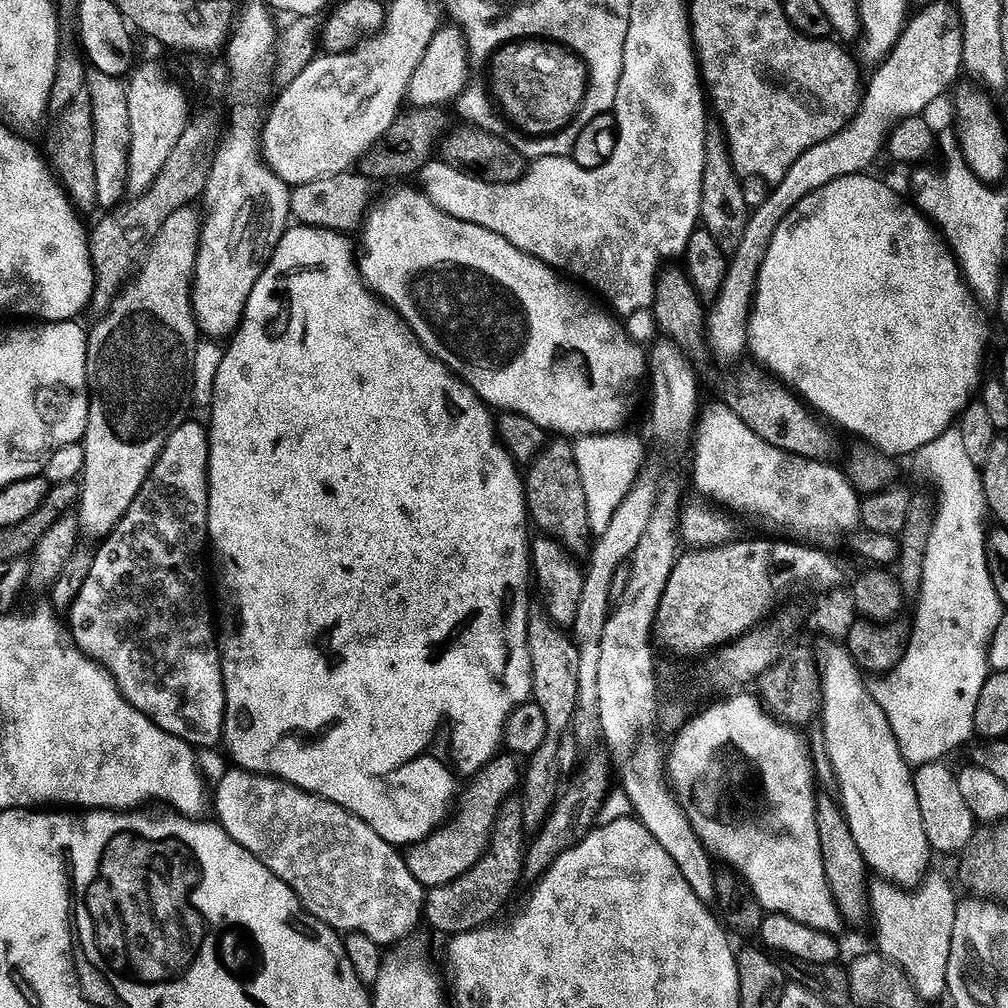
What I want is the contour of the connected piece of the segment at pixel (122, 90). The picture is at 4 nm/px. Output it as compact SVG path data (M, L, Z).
M95 70L89 71L87 75L93 106L96 203L101 209L111 210L125 199L128 192L130 110L126 110L126 84L121 77L102 74Z

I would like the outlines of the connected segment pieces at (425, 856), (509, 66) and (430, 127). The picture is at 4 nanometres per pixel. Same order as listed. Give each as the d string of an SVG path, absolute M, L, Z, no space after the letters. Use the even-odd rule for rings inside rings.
M512 754L493 756L463 785L454 804L454 814L449 815L425 840L407 845L403 853L406 866L425 889L449 884L487 853L496 815L505 807L504 799L517 791L522 780L522 764L516 760L519 759Z
M508 42L491 53L491 60L492 69L488 72L488 80L492 83L492 92L501 104L499 107L503 115L515 127L517 124L525 128L523 131L528 134L551 134L572 123L573 116L580 109L584 92L588 89L588 68L581 56L555 42Z
M408 106L399 111L384 136L370 146L361 157L358 163L359 171L373 181L396 180L399 176L415 177L422 165L433 159L439 136L449 131L450 124L444 111L445 109L440 106L431 108Z

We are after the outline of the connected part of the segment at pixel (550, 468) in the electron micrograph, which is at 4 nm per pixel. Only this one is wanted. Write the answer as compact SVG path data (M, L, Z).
M549 439L535 460L527 465L524 499L528 501L531 523L535 527L537 524L541 533L560 541L573 554L589 551L594 533L590 526L590 514L586 514L586 490L582 490L582 474L578 474L578 462L567 439Z

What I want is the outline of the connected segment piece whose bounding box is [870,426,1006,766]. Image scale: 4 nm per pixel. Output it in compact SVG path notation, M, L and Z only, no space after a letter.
M950 427L938 438L926 442L926 446L920 448L918 459L924 463L937 493L932 529L926 542L926 558L922 564L924 581L918 593L920 602L916 608L916 625L911 625L908 645L900 661L870 684L873 698L880 703L890 722L900 753L912 766L943 761L947 752L973 739L978 696L990 671L989 641L1000 617L1006 612L992 581L986 528L984 532L984 515L986 518L990 511L982 488L983 475L966 452L966 442L959 427Z

